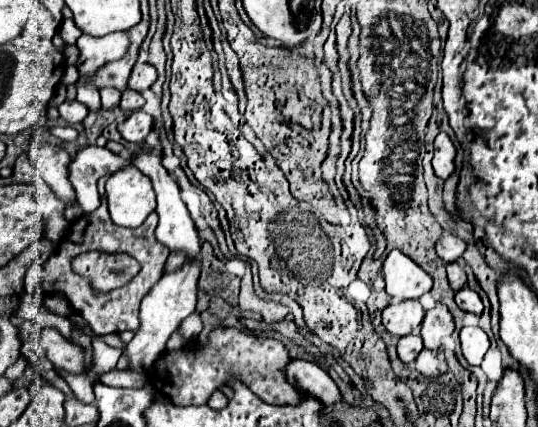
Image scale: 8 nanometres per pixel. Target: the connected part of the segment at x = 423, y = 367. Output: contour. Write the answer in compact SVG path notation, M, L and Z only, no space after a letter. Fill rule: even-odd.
M423 349L419 353L419 357L415 359L415 369L427 377L437 377L437 375L443 375L447 371L447 367L437 359L437 353L435 351L427 351Z

